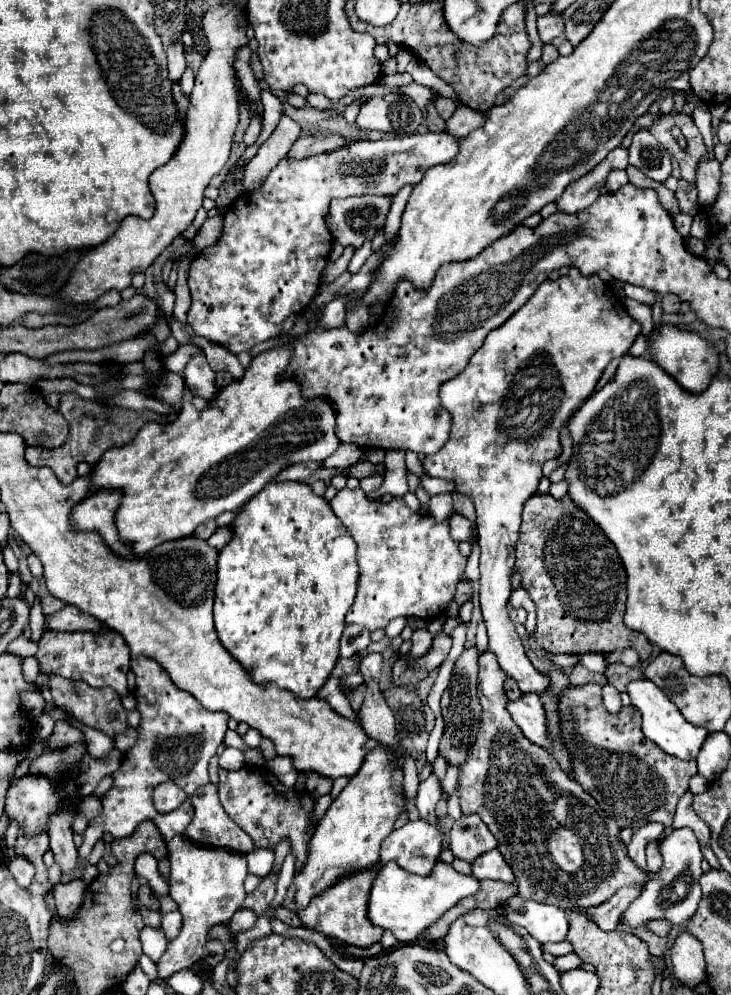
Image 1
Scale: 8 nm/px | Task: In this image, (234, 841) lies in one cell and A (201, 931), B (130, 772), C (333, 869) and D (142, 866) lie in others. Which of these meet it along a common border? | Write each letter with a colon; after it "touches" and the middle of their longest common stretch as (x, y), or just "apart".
A: touches (212, 847)
B: touches (193, 805)
C: apart
D: apart

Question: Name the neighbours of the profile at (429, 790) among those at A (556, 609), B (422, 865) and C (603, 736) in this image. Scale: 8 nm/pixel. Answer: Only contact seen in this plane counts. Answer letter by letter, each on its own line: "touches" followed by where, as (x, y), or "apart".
A: apart
B: touches (429, 821)
C: apart

